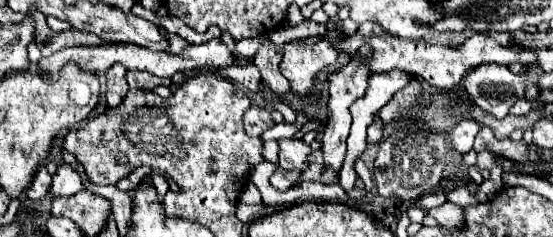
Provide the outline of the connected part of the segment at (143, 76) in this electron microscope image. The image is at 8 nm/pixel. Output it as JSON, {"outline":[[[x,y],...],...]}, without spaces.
{"outline":[[[129,70],[127,72],[127,84],[129,88],[141,88],[141,90],[155,90],[157,86],[171,86],[169,78],[157,78],[149,72],[137,72],[137,70]]]}

